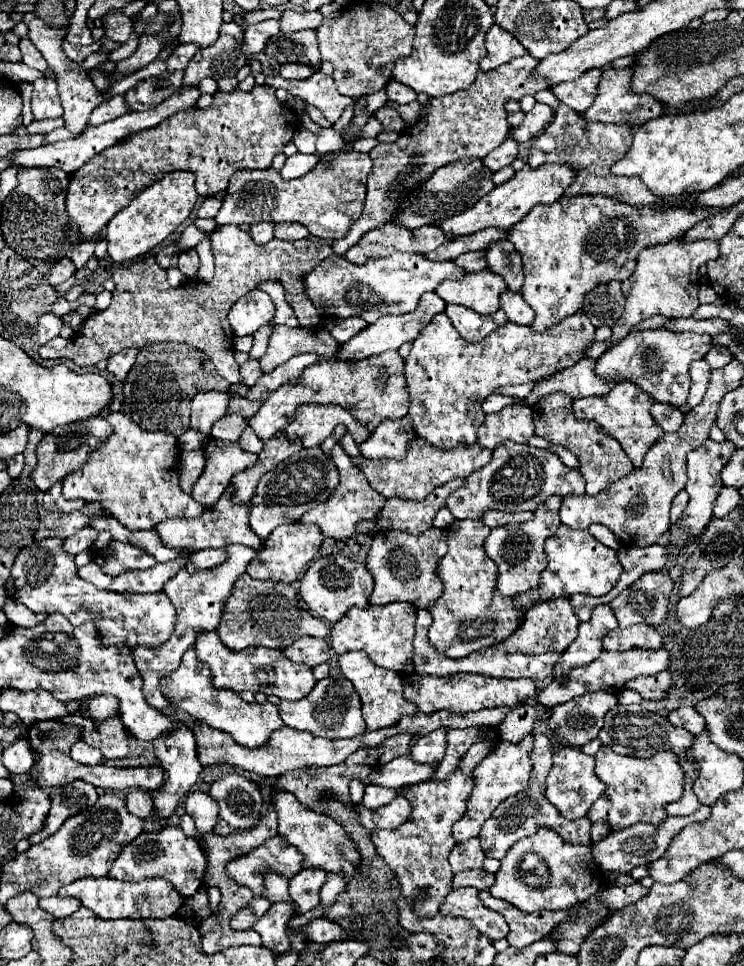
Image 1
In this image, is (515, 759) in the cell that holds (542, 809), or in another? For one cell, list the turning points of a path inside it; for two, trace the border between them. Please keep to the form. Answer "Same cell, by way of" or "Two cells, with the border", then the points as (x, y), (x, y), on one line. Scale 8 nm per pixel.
Two cells, with the border (487, 821), (495, 811), (495, 808), (503, 800), (515, 796), (515, 794), (523, 793), (529, 787), (533, 767), (531, 752), (535, 743), (534, 736)

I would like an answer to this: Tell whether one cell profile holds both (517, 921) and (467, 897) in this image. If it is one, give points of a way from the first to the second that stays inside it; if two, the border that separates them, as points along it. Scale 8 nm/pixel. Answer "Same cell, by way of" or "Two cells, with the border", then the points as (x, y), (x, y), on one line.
Two cells, with the border (480, 891), (479, 898), (483, 901), (483, 904), (487, 908), (502, 914), (507, 921), (510, 930), (506, 939)

